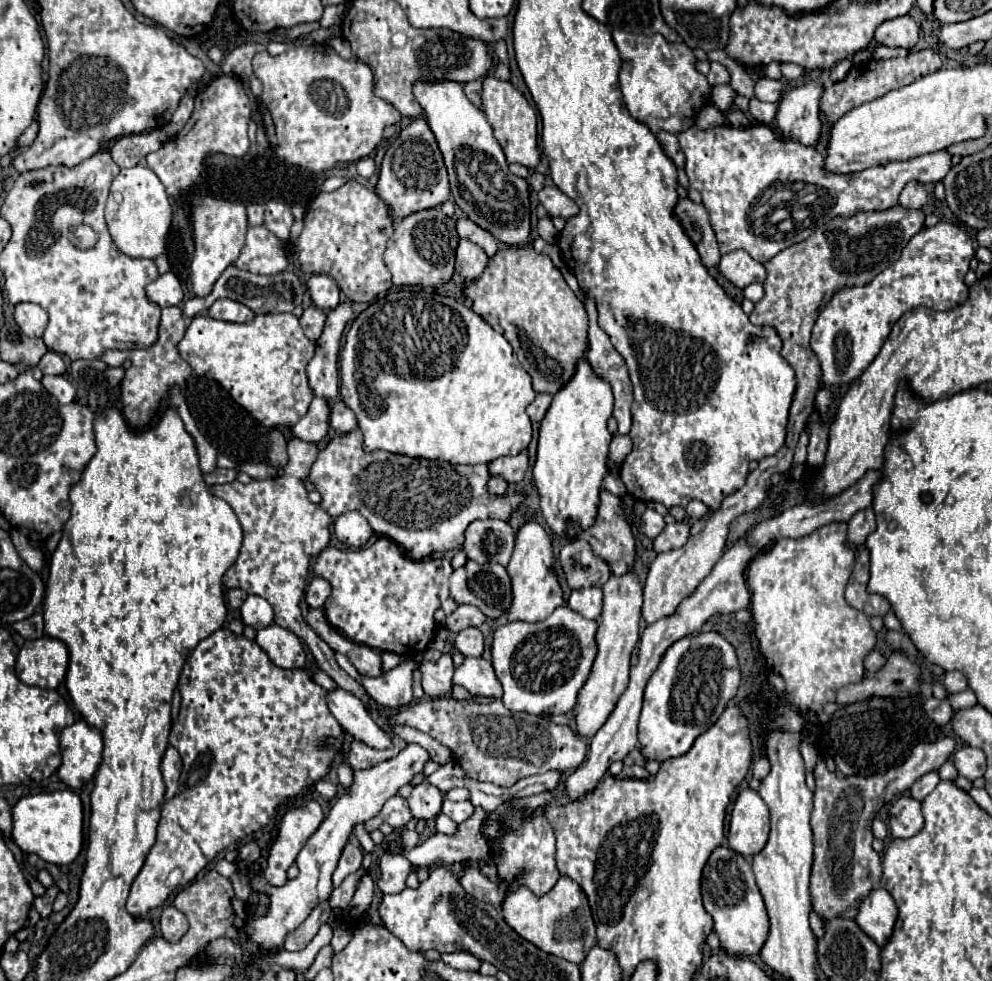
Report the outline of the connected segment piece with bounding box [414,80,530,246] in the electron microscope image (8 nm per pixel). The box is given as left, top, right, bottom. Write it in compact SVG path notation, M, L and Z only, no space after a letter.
M418 80L414 82L414 98L422 106L444 156L456 206L496 240L508 246L524 244L530 234L528 184L508 170L506 156L494 138L486 114L466 98L462 84L454 80Z

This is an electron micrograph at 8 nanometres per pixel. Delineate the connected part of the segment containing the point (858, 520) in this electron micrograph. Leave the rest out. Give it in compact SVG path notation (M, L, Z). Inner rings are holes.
M866 508L866 512L860 510L848 520L848 542L854 546L862 546L872 530L876 530L872 508Z

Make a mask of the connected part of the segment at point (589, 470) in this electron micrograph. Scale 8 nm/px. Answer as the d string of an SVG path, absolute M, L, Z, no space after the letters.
M586 358L576 362L574 376L554 394L554 400L540 422L540 438L538 438L538 458L534 464L534 482L540 492L540 508L548 522L548 526L560 536L574 536L580 530L594 524L598 492L602 478L610 472L608 462L608 446L612 434L606 430L606 422L612 416L612 388L604 378L592 372L592 366Z

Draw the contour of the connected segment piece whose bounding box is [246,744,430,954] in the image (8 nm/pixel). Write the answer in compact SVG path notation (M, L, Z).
M408 744L408 748L404 748L398 756L394 756L386 762L380 762L368 770L354 772L354 782L348 786L348 790L340 798L334 800L330 814L324 818L320 828L310 836L306 846L300 850L300 854L296 858L300 874L294 880L288 880L280 888L268 886L264 876L256 876L252 880L254 890L270 894L270 912L264 918L252 918L246 924L246 932L250 932L250 940L246 942L246 952L266 954L266 952L274 952L274 950L282 948L286 934L296 930L320 902L330 898L332 872L336 870L342 848L346 846L348 836L354 830L354 826L368 822L368 818L374 818L382 810L382 806L388 798L392 798L404 784L408 784L414 778L414 774L422 772L422 768L428 760L430 760L430 756L424 748L420 748L418 744Z

